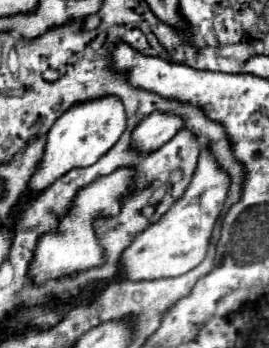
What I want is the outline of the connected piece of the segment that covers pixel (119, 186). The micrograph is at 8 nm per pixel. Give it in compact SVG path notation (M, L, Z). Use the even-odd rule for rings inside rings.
M118 169L112 175L100 177L92 185L80 189L76 201L72 203L72 213L60 223L58 233L44 235L36 247L30 267L30 275L36 285L42 285L46 279L56 279L60 275L96 267L104 261L102 247L98 245L92 229L92 221L96 215L116 215L120 211L120 197L132 189L132 177L132 169Z

